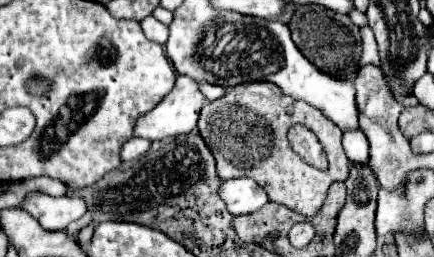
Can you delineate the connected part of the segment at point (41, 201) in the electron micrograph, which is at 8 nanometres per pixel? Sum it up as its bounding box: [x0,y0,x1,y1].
[23,194,85,232]

